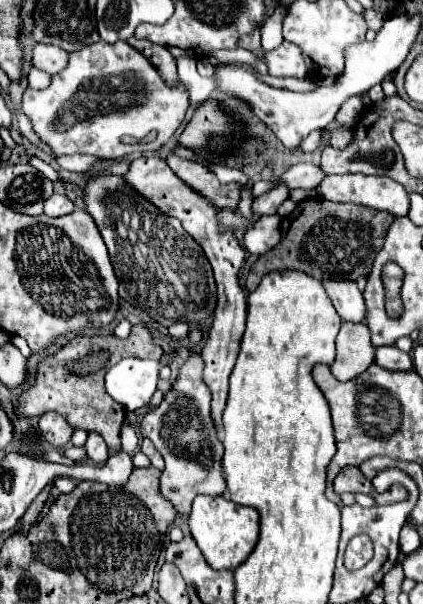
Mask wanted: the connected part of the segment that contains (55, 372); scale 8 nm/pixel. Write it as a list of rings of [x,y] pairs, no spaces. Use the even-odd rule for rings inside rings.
[[[134,325],[128,339],[118,339],[116,335],[74,337],[54,355],[44,357],[36,365],[36,379],[18,397],[16,413],[18,417],[40,417],[42,415],[38,429],[42,437],[54,447],[64,447],[70,441],[74,429],[86,429],[86,431],[100,433],[108,449],[116,453],[120,451],[120,427],[124,423],[124,407],[118,405],[116,401],[106,401],[104,375],[112,365],[116,365],[124,357],[160,361],[162,353],[164,353],[162,347],[154,343],[148,327],[144,325]],[[48,411],[56,411],[56,413],[48,413]]]

